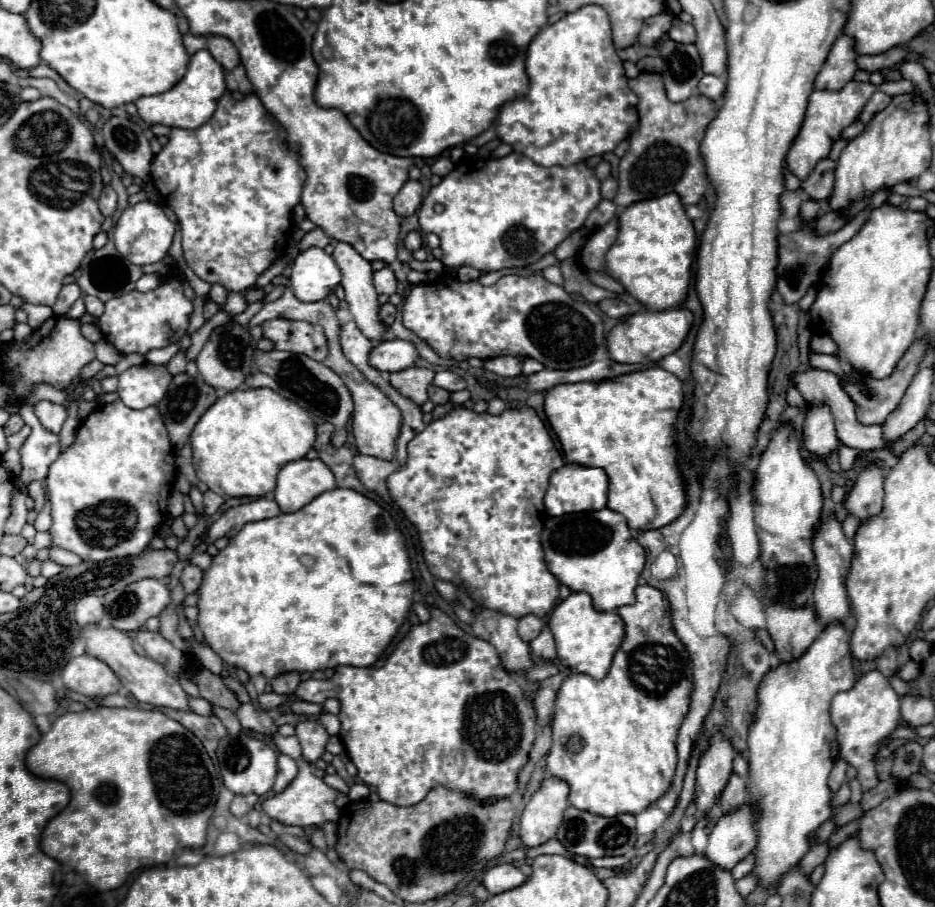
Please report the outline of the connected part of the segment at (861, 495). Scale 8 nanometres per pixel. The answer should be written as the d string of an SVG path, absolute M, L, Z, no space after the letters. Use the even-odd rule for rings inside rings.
M877 466L865 468L853 490L845 498L845 510L849 516L859 518L859 522L865 522L873 516L879 516L883 502L883 472Z

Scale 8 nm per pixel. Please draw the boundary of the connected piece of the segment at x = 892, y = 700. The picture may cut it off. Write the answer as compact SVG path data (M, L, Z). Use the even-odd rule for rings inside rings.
M879 672L863 674L849 692L841 692L831 702L831 718L837 728L839 740L839 754L859 770L861 788L863 792L877 786L877 772L875 772L875 754L879 750L879 742L889 738L895 728L899 726L899 696L891 688L889 680Z

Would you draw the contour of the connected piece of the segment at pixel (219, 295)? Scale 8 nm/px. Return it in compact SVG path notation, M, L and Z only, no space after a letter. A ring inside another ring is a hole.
M213 284L211 292L207 294L207 300L211 300L211 302L215 302L215 304L223 306L223 304L225 304L225 300L227 300L227 294L229 294L229 292L227 292L221 284Z

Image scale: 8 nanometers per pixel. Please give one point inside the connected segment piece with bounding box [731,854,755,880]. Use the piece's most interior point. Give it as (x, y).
(745, 866)

